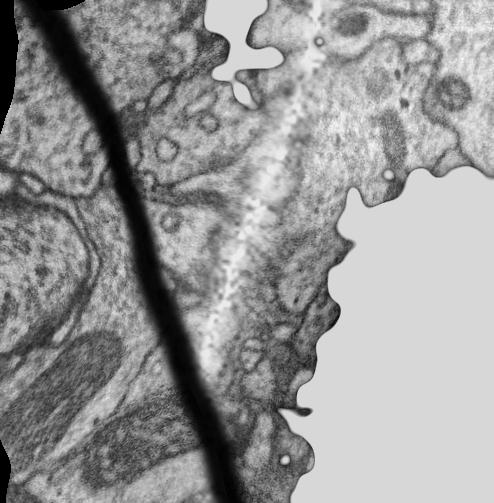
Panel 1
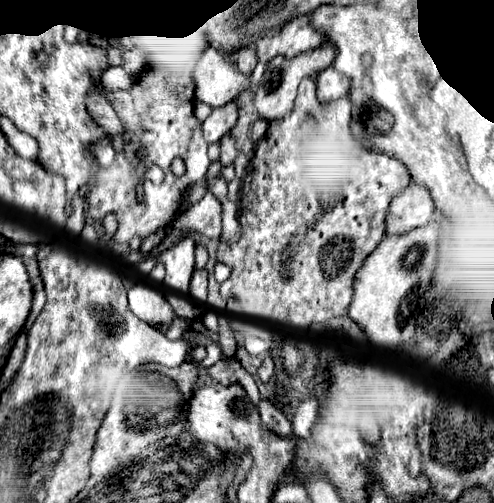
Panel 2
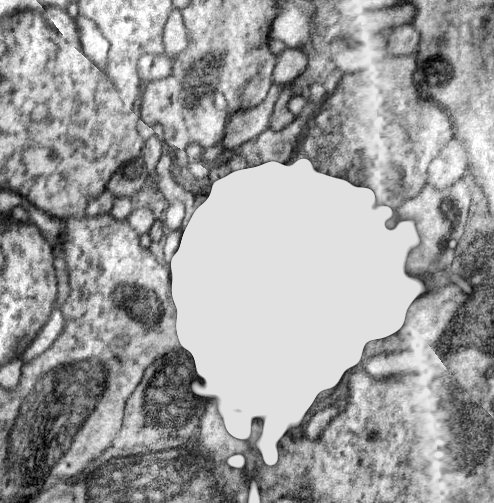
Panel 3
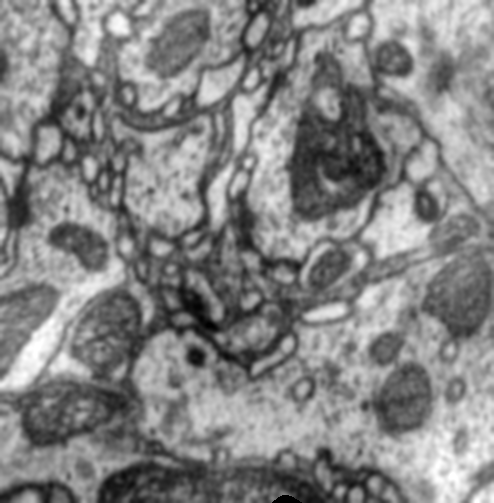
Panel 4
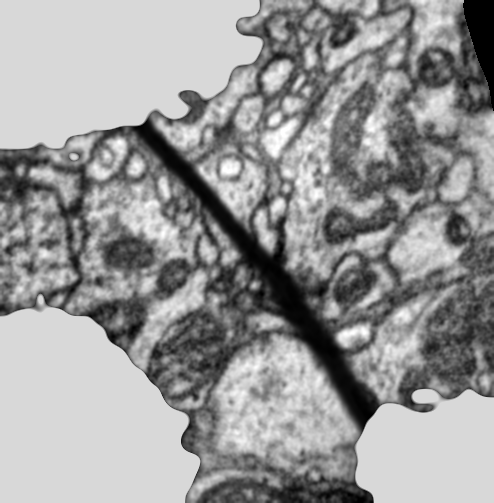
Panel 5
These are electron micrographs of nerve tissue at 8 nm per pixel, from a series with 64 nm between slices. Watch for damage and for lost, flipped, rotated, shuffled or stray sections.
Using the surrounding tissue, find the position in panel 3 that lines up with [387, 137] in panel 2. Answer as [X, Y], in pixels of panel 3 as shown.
[445, 90]

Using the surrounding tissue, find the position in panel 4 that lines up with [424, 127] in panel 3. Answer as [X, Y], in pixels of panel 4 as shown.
[391, 117]

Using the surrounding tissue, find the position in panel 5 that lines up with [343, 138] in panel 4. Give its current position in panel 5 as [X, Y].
[378, 160]

